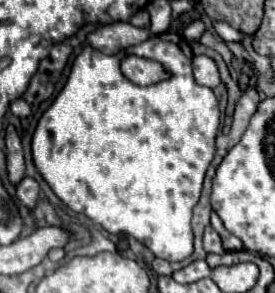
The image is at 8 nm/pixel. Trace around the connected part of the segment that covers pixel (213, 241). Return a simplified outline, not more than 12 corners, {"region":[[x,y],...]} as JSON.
{"region":[[211,225],[203,231],[203,249],[223,253],[221,237]]}

